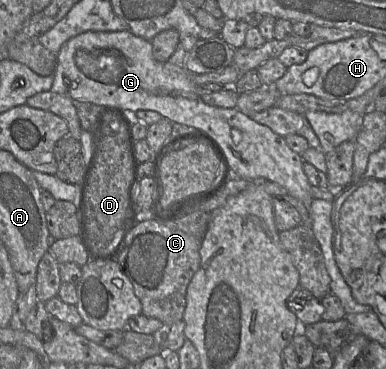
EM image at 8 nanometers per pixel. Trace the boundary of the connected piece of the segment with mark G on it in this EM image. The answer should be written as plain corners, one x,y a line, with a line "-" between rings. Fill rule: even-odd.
86,31
68,40
57,53
57,65
50,91
69,97
73,101
86,101
107,111
122,111
132,115
138,110
152,110
171,123
194,127
193,130
210,135
222,148
234,177
247,181
271,181
288,191
288,195
302,201
309,209
312,185
303,170
304,160
286,144
284,138
269,127
259,124
240,112
236,107
221,108
204,103
193,75
185,67
168,61
158,62
153,57
152,43
127,31

